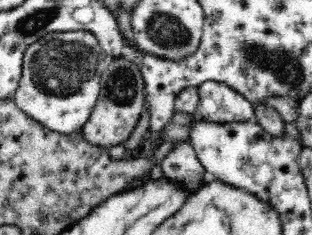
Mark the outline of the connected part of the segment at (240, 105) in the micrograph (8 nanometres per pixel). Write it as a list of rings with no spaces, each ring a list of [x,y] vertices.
[[[204,81],[197,90],[196,114],[204,120],[221,124],[256,120],[254,105],[224,82]]]

